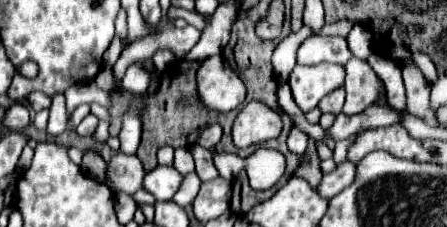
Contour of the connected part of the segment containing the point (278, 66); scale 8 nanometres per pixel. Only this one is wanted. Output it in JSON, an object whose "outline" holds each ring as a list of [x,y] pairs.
{"outline":[[[303,25],[297,33],[291,33],[276,47],[272,55],[272,65],[275,75],[281,81],[287,81],[292,69],[296,66],[296,53],[306,37],[310,37],[310,27]]]}

